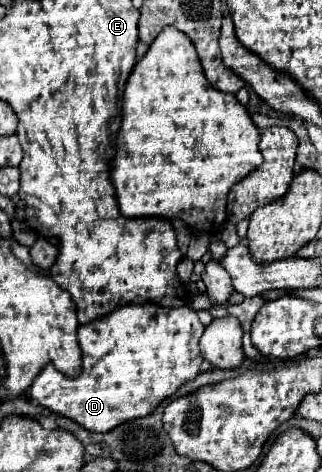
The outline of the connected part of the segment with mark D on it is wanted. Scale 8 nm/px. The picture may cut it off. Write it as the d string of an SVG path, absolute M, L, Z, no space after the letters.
M156 303L144 305L126 305L118 307L114 313L96 319L78 329L78 339L82 347L82 373L74 379L62 375L52 365L48 365L32 383L30 397L36 399L42 407L68 417L82 425L86 431L102 433L112 431L120 423L150 415L166 397L174 395L184 383L196 379L200 373L204 357L200 355L198 341L204 333L204 325L198 319L198 313L190 307L166 309Z

